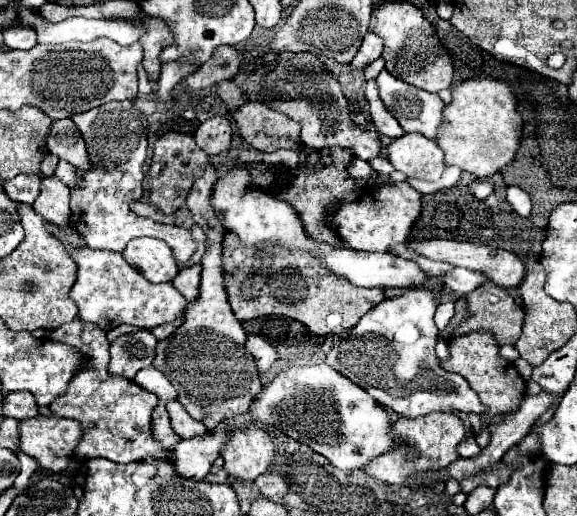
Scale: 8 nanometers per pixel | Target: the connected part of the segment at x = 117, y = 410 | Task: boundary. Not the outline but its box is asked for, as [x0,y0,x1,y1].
[46,320,170,464]

